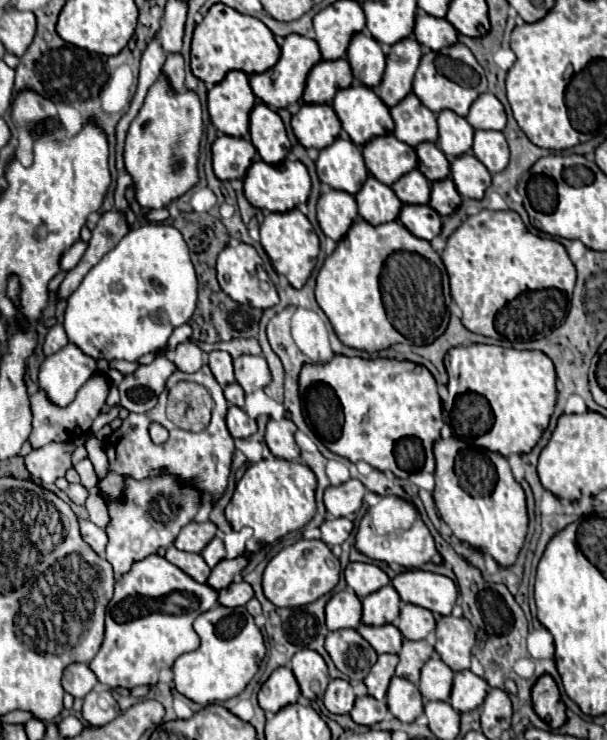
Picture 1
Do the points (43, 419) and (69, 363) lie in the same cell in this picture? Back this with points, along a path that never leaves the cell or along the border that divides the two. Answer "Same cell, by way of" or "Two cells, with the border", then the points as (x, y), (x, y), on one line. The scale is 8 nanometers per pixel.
Two cells, with the border (40, 390), (46, 394), (48, 401), (64, 408), (74, 401), (78, 391), (86, 384), (86, 381), (94, 373), (97, 373)

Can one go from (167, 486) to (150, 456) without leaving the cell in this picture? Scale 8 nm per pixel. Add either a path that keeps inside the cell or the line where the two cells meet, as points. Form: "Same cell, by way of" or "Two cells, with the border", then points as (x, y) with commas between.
Two cells, with the border (106, 503), (124, 501), (127, 478), (143, 481), (159, 474), (170, 474), (181, 482), (181, 486), (193, 487), (197, 490), (200, 494), (201, 504)

